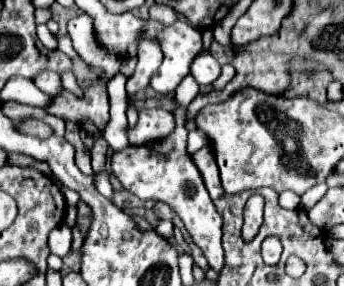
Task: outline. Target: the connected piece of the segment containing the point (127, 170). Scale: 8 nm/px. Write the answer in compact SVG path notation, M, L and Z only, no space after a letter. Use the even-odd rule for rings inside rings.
M185 108L175 112L175 130L169 138L155 140L153 146L127 146L121 152L115 152L111 166L115 176L121 180L125 190L139 196L141 200L157 200L171 206L171 210L183 220L193 242L205 254L213 270L223 268L223 248L221 248L221 216L215 210L213 200L203 184L203 178L197 166L191 162L187 152L187 128L185 128Z

